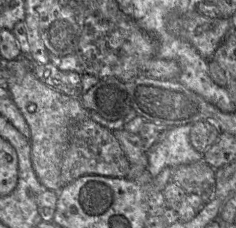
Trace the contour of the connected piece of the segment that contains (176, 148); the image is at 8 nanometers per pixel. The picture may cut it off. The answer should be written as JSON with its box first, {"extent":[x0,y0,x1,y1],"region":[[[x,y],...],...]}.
{"extent":[147,125,204,178],"region":[[[191,125],[172,127],[166,137],[148,155],[147,170],[154,178],[165,167],[191,164],[204,159],[190,142]]]}

